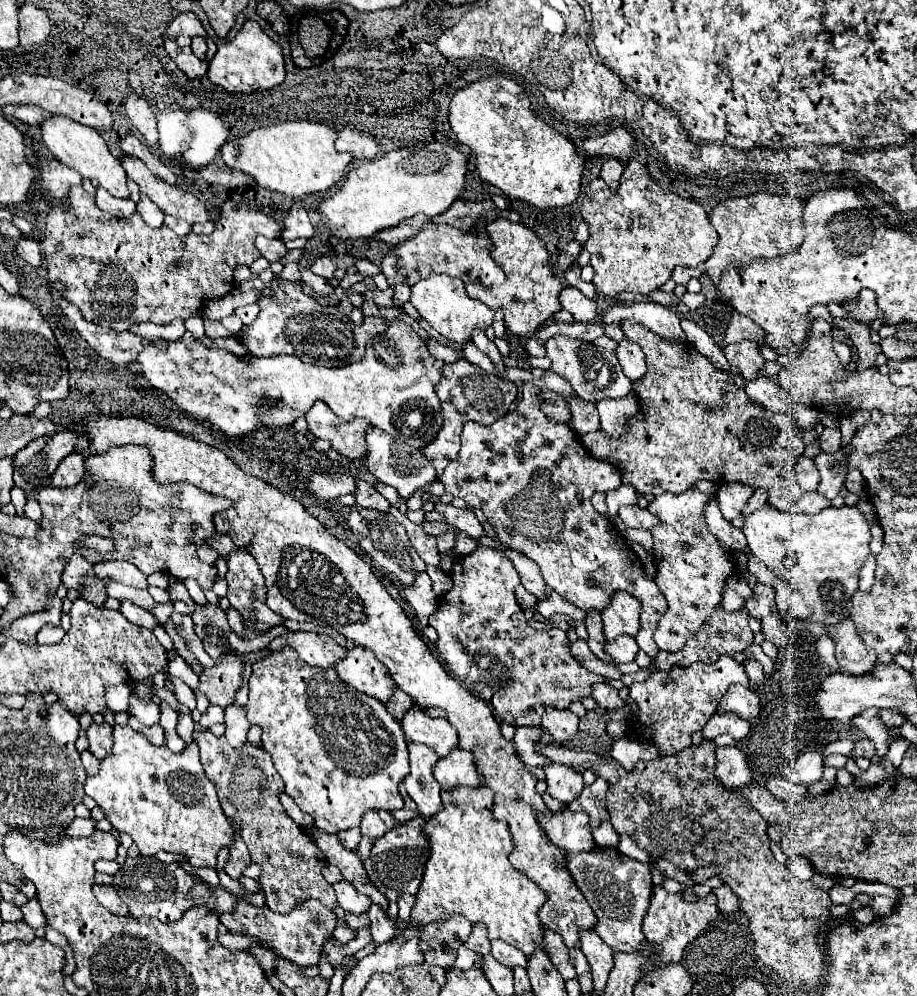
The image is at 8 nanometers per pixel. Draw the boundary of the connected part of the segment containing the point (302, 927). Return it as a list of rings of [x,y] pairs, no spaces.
[[[244,899],[236,905],[238,907],[232,913],[220,913],[220,923],[224,923],[230,929],[230,933],[244,933],[250,937],[258,937],[260,941],[266,943],[266,947],[274,947],[280,957],[300,967],[318,965],[324,941],[336,927],[336,915],[330,909],[322,907],[316,899],[310,899],[308,905],[294,907],[288,915],[278,915],[272,913],[270,909],[254,907],[250,903],[244,903]]]

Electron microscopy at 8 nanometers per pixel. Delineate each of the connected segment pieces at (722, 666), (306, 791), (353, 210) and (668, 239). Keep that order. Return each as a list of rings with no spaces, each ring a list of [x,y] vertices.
[[[720,655],[716,663],[696,661],[688,667],[674,665],[668,673],[656,669],[646,681],[634,682],[629,686],[629,696],[637,703],[638,713],[628,719],[626,735],[634,735],[634,739],[642,743],[648,741],[658,749],[660,757],[674,755],[676,751],[692,745],[690,735],[706,725],[710,715],[714,715],[720,697],[730,685],[736,683],[750,689],[758,697],[764,695],[766,681],[760,687],[754,687],[744,671],[744,663],[738,663],[730,655]]]
[[[292,647],[274,651],[252,665],[248,679],[248,721],[262,727],[262,747],[270,753],[276,771],[284,779],[286,795],[308,815],[314,817],[316,829],[338,833],[348,827],[360,825],[360,817],[368,809],[394,811],[404,805],[398,783],[406,775],[408,749],[400,723],[386,711],[378,699],[346,687],[334,669],[310,667]]]
[[[428,143],[422,147],[404,147],[386,153],[380,159],[367,161],[352,169],[346,177],[344,185],[328,199],[324,199],[318,209],[328,219],[328,229],[340,239],[356,239],[356,237],[370,237],[386,227],[394,227],[406,217],[424,213],[428,217],[436,217],[440,213],[446,213],[448,207],[462,195],[466,187],[466,163],[468,157],[458,151],[456,147],[450,147],[446,143]]]
[[[634,155],[628,163],[622,165],[624,165],[624,173],[616,193],[608,191],[608,185],[598,177],[586,187],[582,201],[582,217],[590,225],[590,237],[584,243],[584,249],[588,249],[588,253],[592,255],[590,265],[596,271],[592,283],[596,285],[598,291],[602,291],[610,299],[622,291],[634,291],[640,295],[648,295],[656,291],[660,285],[664,285],[670,279],[672,269],[676,265],[696,267],[698,263],[704,263],[718,243],[718,233],[708,219],[710,213],[704,211],[700,203],[696,203],[690,197],[682,197],[670,189],[664,189],[650,175],[648,165],[634,159]]]

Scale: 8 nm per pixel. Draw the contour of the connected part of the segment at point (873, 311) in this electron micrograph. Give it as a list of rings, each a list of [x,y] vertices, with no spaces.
[[[868,288],[862,289],[856,301],[850,301],[848,305],[844,303],[844,309],[850,311],[852,317],[856,317],[862,323],[870,323],[877,318],[878,306],[876,304],[876,294]]]

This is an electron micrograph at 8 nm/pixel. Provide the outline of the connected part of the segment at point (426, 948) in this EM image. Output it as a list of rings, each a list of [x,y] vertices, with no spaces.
[[[452,915],[446,921],[434,921],[434,923],[420,925],[418,945],[428,963],[432,961],[432,965],[450,969],[450,965],[456,959],[458,947],[468,939],[470,931],[472,931],[472,923],[466,917]]]

